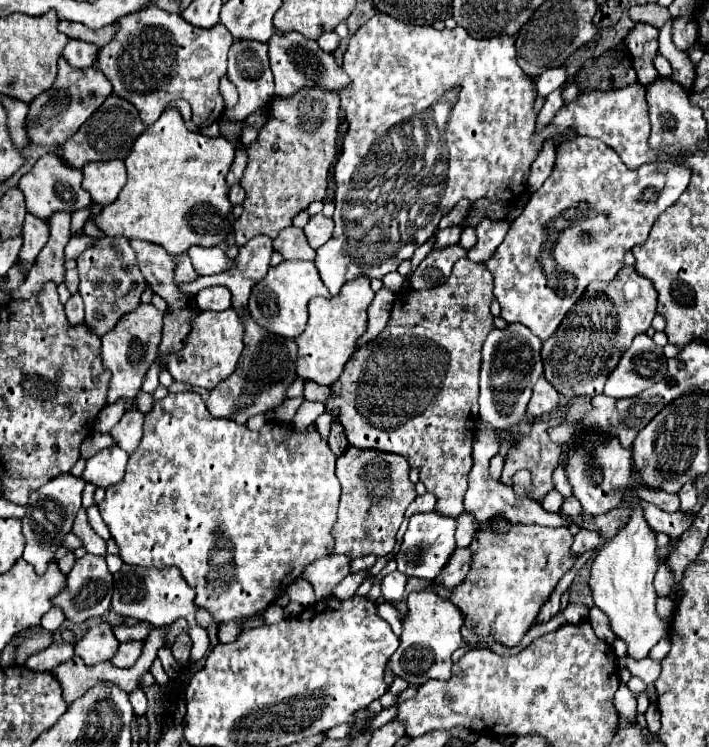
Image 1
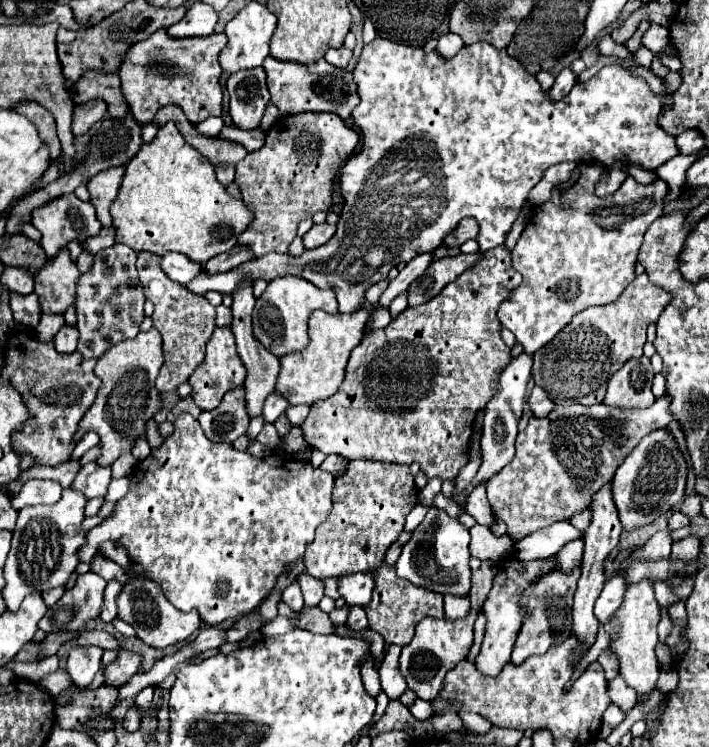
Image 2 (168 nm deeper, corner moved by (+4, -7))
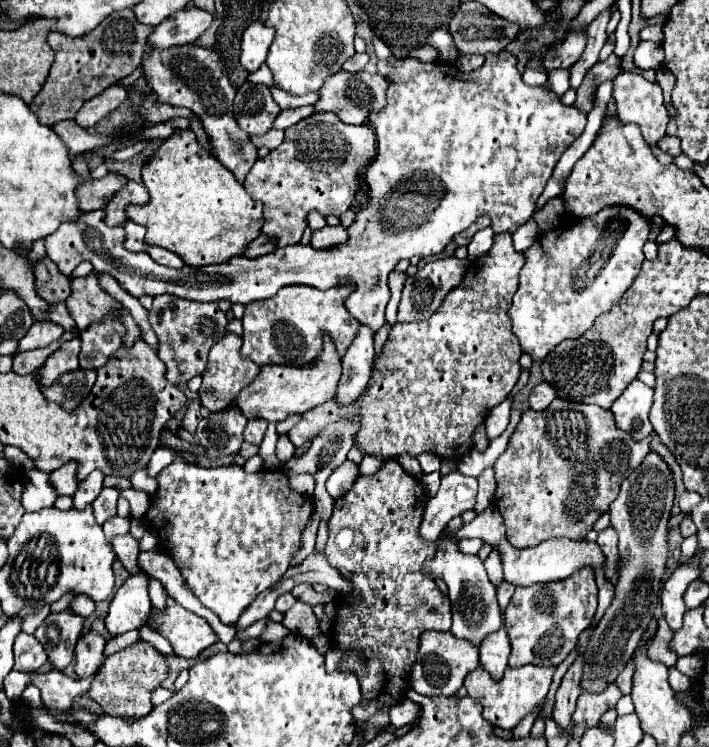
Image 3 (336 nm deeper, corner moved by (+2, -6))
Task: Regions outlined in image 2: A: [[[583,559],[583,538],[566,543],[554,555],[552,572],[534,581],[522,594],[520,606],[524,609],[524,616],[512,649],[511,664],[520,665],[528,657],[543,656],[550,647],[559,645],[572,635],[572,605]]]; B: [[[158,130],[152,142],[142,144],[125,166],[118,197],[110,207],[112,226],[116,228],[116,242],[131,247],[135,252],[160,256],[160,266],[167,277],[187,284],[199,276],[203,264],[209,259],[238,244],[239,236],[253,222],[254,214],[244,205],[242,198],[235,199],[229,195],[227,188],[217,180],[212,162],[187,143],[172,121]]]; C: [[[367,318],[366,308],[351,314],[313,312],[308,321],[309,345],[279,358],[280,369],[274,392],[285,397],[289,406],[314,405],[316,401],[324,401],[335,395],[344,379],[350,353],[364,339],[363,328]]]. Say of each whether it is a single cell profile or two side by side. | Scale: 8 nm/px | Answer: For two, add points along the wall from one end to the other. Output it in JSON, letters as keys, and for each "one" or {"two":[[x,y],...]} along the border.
{"A":{"two":[[580,569],[576,567],[570,573],[552,570]]},"B":{"two":[[159,255],[169,251],[181,252],[202,265]]},"C":"one"}

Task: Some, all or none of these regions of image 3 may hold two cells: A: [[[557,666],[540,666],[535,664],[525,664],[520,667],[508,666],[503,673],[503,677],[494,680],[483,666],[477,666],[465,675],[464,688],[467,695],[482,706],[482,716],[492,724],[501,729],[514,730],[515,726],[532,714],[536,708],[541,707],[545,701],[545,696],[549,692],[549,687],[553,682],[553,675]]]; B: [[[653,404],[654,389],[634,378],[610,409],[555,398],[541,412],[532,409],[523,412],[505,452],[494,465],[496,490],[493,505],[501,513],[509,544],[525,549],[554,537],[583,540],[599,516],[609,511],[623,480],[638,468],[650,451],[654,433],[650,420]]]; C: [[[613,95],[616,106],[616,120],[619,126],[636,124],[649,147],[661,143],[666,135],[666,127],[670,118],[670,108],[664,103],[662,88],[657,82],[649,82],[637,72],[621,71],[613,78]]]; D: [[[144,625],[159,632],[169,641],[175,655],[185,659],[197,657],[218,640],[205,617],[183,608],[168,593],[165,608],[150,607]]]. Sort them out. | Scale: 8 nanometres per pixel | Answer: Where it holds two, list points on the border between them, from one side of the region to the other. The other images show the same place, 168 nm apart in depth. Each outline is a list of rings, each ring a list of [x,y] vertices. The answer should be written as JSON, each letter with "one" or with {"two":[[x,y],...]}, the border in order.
{"A":"one","B":{"two":[[610,408],[615,423],[637,439],[644,437],[650,432],[652,434]]},"C":"one","D":"one"}

